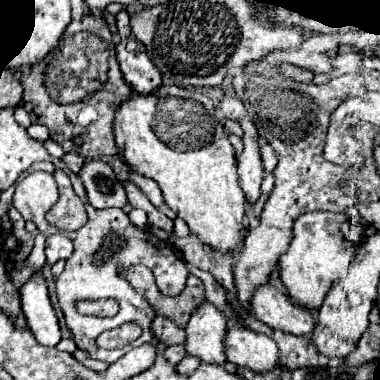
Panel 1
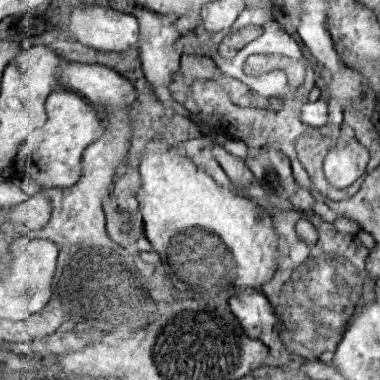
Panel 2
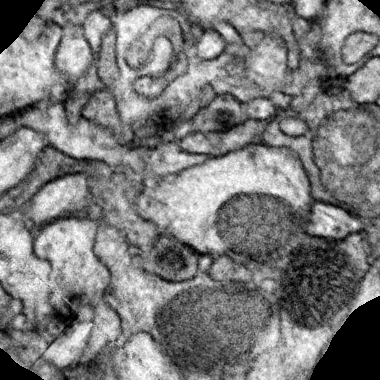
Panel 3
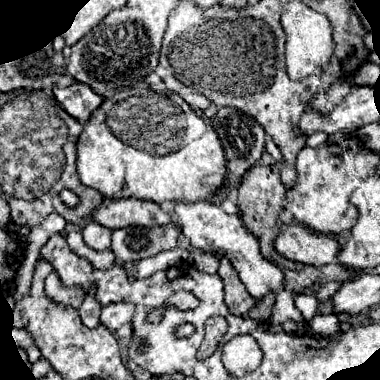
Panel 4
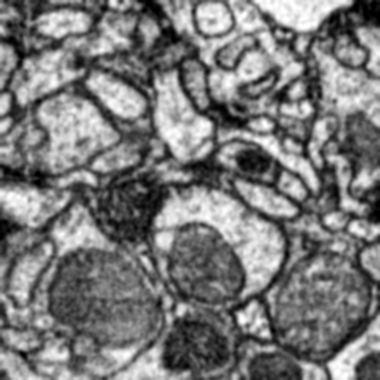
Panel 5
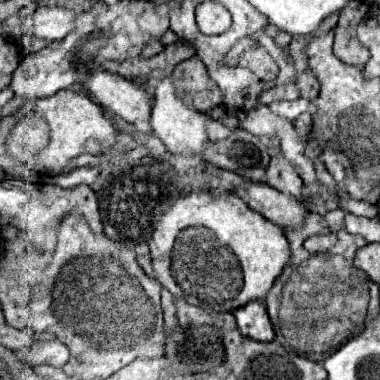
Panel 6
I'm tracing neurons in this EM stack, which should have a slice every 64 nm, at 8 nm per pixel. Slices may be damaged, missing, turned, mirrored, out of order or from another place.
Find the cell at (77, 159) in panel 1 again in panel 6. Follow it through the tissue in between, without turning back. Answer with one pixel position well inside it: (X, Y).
(282, 176)

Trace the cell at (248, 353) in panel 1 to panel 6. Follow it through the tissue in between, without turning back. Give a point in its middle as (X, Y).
(52, 24)

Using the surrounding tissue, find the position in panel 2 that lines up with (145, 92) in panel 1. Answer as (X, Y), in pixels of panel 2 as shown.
(242, 287)

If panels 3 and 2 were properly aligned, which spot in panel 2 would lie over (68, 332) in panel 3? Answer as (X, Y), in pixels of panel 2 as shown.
(5, 183)

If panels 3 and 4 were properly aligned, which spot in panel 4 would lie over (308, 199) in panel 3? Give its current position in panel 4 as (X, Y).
(88, 127)

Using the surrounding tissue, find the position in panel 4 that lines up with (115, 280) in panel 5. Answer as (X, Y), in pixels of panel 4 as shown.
(219, 73)

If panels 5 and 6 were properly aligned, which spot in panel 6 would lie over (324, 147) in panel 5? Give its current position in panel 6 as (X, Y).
(324, 147)

